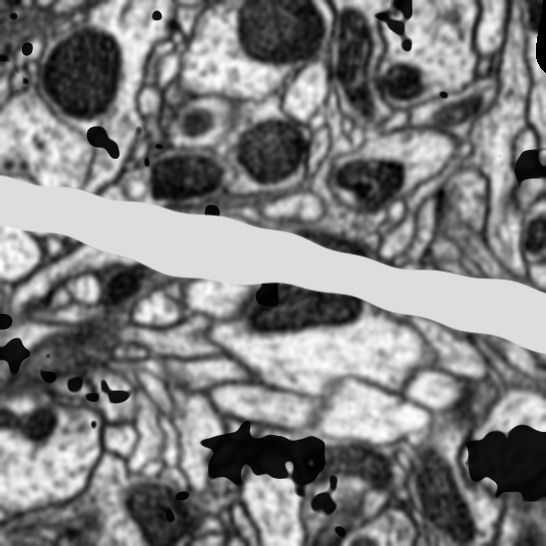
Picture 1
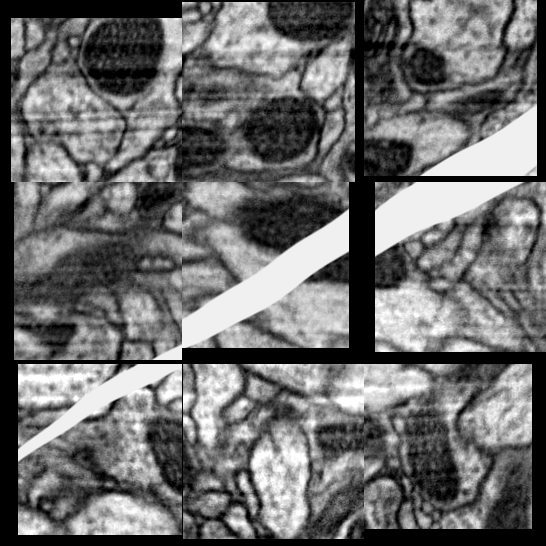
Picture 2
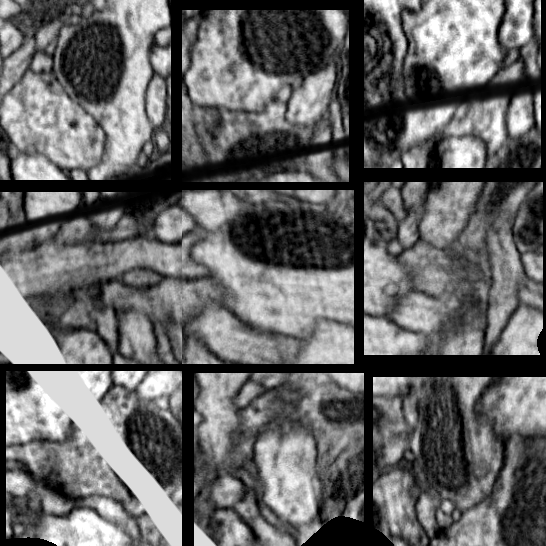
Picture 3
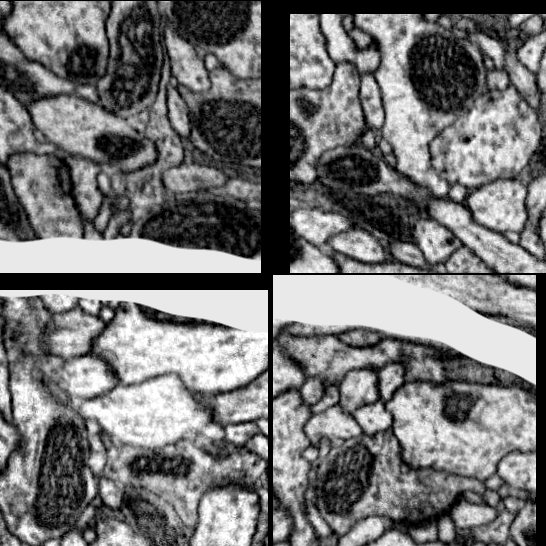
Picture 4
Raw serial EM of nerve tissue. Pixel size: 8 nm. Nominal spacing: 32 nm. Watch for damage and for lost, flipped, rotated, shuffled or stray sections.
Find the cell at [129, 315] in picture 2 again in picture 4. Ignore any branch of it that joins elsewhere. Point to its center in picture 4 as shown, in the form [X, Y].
[358, 390]

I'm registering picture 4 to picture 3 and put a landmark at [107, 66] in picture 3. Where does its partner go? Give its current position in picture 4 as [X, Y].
[426, 75]

